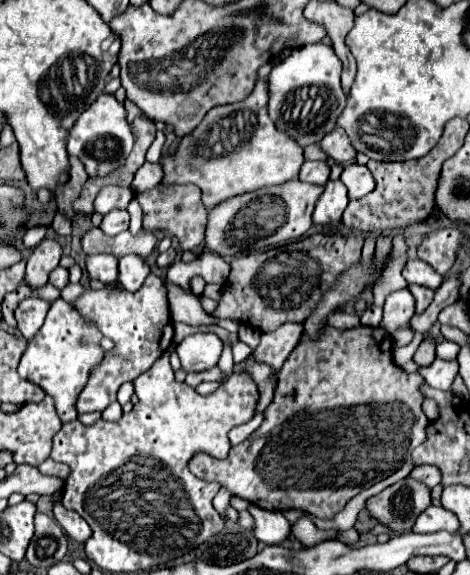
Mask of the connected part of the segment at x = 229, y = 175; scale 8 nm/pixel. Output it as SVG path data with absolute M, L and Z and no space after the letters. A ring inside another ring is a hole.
M270 64L260 68L256 88L246 100L212 108L188 136L180 138L180 144L176 146L176 152L172 152L172 156L168 156L168 152L162 154L162 184L200 186L202 204L206 206L206 210L212 210L232 196L254 192L256 188L264 186L284 184L298 176L304 162L302 146L284 132L278 132L268 118L266 78L270 68Z

